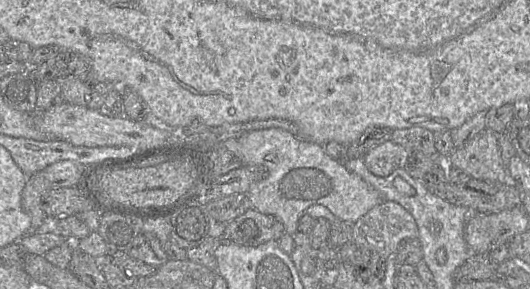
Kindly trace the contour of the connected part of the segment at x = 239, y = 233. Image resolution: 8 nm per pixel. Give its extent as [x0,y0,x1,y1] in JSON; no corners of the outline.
[219,208,285,247]

